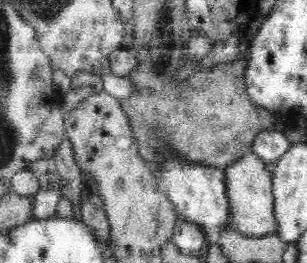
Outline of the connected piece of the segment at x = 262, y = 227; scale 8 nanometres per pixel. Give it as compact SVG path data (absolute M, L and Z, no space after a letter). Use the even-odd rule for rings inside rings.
M253 152L224 168L226 192L230 203L230 220L224 229L232 229L246 236L259 237L276 233L274 215L274 193L272 193L272 173L266 170L266 163Z

